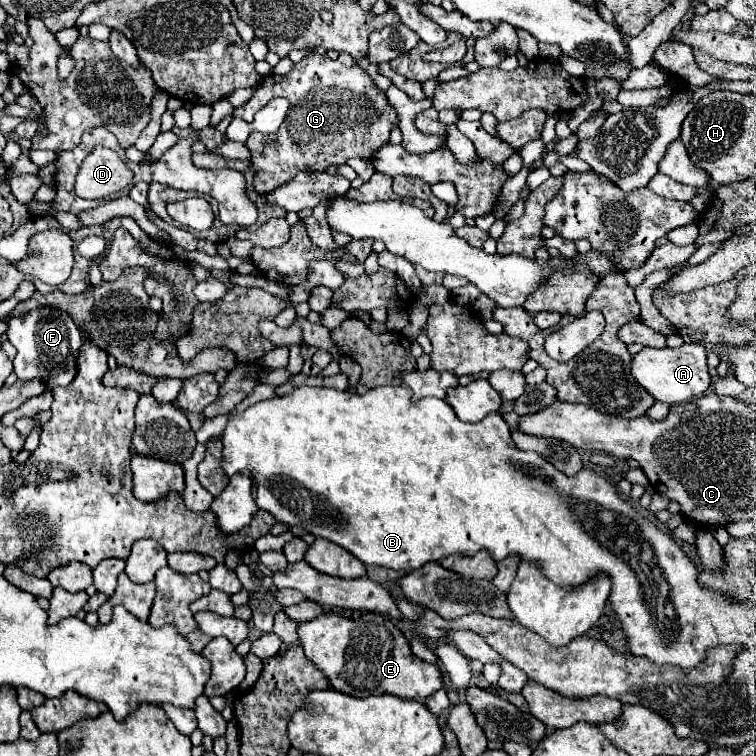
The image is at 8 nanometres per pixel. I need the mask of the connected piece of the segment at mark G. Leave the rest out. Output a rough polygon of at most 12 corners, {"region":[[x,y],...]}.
{"region":[[347,53],[267,75],[233,117],[291,103],[245,141],[261,195],[307,165],[369,161],[397,115]]}

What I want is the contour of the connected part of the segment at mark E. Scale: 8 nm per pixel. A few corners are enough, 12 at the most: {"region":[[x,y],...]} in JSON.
{"region":[[379,613],[301,623],[307,659],[351,697],[425,701],[441,669]]}

